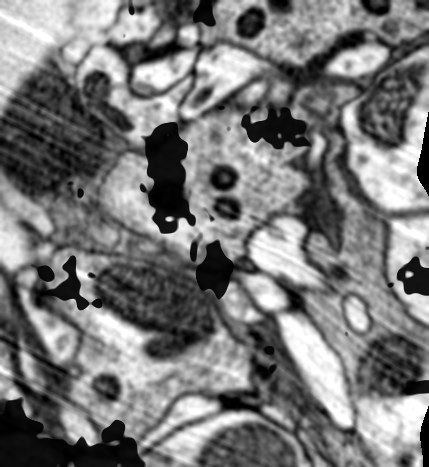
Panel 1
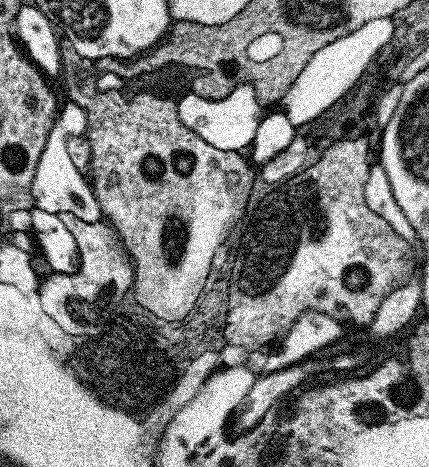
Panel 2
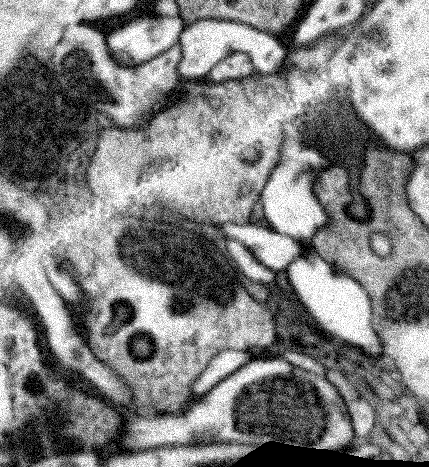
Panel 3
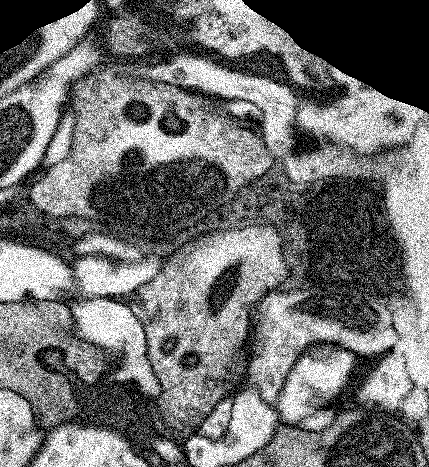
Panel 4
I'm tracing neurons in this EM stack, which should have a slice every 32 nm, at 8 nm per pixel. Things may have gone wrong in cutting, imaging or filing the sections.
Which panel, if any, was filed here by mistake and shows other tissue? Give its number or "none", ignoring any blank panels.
none

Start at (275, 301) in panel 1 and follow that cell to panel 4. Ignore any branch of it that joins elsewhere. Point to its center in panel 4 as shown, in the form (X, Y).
(97, 276)

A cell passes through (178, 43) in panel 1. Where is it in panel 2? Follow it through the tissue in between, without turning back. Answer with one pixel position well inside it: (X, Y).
(21, 219)

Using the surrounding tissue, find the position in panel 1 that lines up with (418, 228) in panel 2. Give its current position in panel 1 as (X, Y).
(151, 451)

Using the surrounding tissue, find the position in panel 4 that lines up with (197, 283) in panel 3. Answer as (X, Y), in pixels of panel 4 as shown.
(132, 188)

